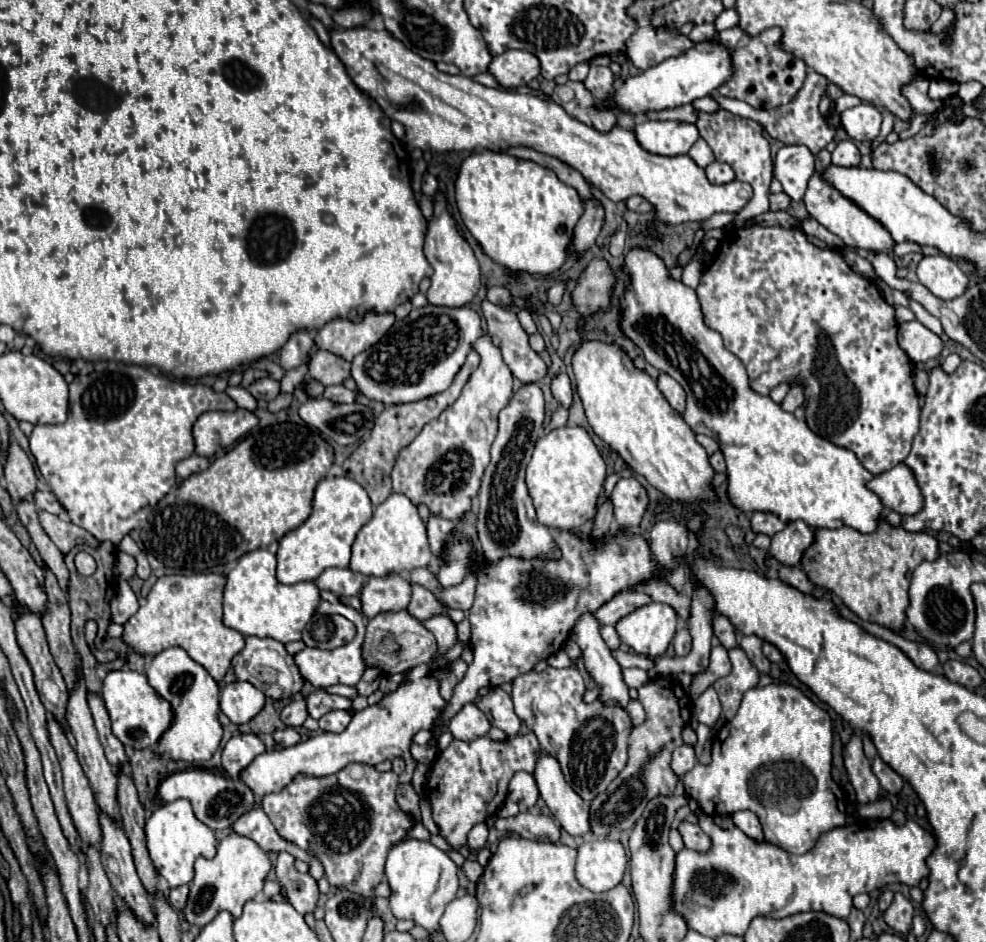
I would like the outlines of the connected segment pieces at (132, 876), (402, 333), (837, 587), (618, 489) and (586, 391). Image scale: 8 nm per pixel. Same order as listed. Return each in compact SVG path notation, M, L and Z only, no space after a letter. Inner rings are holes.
M99 810L99 826L101 826L101 844L99 844L99 852L101 852L101 864L111 880L111 886L115 888L117 896L123 900L123 904L127 908L131 908L131 912L135 912L135 916L139 916L139 920L143 920L145 924L155 924L155 916L151 912L151 900L147 890L143 888L137 872L135 872L135 864L133 864L133 856L131 856L131 846L127 840L127 834L123 832L123 826L113 820L111 816L107 816L105 812Z
M423 306L413 308L403 320L397 320L377 346L361 352L353 360L351 374L361 390L371 400L383 404L407 404L445 392L459 368L463 366L471 344L483 334L481 318L475 310Z
M881 516L875 532L871 534L861 534L855 528L815 528L815 540L809 548L805 548L801 568L813 584L831 590L861 620L899 630L909 606L907 590L911 572L921 562L935 560L939 556L937 546L939 544L931 534L895 528Z
M621 478L611 492L611 502L615 520L619 524L619 532L625 532L629 528L639 526L649 504L649 498L635 478Z
M583 340L575 350L571 364L577 392L593 432L637 474L645 476L647 482L661 490L669 500L693 502L715 496L711 480L715 472L725 472L725 460L721 452L715 452L709 458L705 448L695 440L693 430L685 424L681 416L685 410L685 392L679 382L667 374L659 374L655 382L647 372L635 368L633 360L619 346L599 340Z

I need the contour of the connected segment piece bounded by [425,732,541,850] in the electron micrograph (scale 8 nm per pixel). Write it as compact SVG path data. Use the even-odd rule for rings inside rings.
M527 732L505 742L495 742L489 736L481 736L473 742L453 740L445 752L439 752L425 790L429 790L427 798L431 800L433 820L439 826L439 834L451 848L461 850L467 844L467 832L501 808L511 776L519 770L533 772L539 750L537 736Z

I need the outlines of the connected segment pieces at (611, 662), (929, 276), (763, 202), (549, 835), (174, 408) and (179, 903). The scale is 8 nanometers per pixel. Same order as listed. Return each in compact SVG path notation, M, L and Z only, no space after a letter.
M585 612L575 622L571 638L583 650L583 660L591 678L601 686L599 698L605 704L619 704L625 708L629 702L629 690L623 682L621 666L601 638L601 624L595 620L595 614Z
M925 256L917 266L917 276L941 300L955 300L967 288L965 272L947 256Z
M717 110L717 112L697 112L697 122L695 126L699 128L701 138L709 144L709 148L715 154L717 162L725 162L735 170L735 176L747 184L753 186L755 194L753 198L745 204L745 208L739 212L737 220L733 226L743 226L747 218L755 218L763 212L769 210L769 184L771 184L771 172L773 172L773 160L769 152L769 142L763 136L763 128L755 120L747 120L741 116L735 116L727 110Z
M519 812L513 818L497 818L495 828L501 832L517 832L521 838L539 842L559 842L561 828L545 814Z
M109 362L105 372L75 376L69 384L67 420L63 424L37 424L29 436L29 448L41 476L65 508L69 520L85 528L97 540L109 540L117 546L177 484L175 464L195 452L191 428L207 410L235 412L237 404L227 394L217 394L203 384L185 384L155 374L145 366Z
M179 886L179 888L173 888L171 894L169 894L169 904L175 908L175 910L181 910L187 902L187 892L189 892L189 886Z

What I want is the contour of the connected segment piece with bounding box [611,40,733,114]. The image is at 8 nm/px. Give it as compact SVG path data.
M705 40L695 44L691 52L683 52L683 56L671 56L671 60L663 60L655 64L655 68L649 68L637 74L635 78L627 78L615 90L615 94L611 94L611 100L629 114L645 114L647 110L677 108L681 104L691 104L697 98L709 96L731 76L733 76L731 52L725 46L721 46L719 40Z

